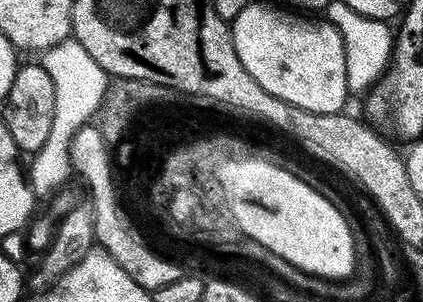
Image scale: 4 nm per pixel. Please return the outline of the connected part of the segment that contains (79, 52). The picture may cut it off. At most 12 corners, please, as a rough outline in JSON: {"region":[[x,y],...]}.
{"region":[[75,38],[42,54],[54,126],[27,165],[37,197],[73,179],[70,146],[110,83]]}

